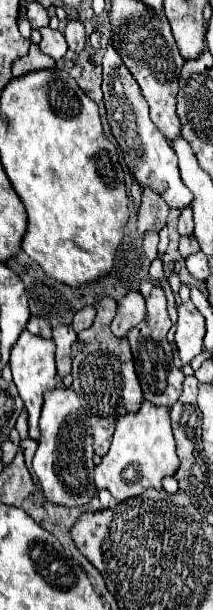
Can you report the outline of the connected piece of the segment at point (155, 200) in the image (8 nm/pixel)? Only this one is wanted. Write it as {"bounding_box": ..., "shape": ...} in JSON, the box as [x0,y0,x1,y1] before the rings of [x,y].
{"bounding_box":[137,190,169,238],"shape":[[[143,190],[141,208],[139,208],[139,220],[137,220],[139,236],[143,238],[145,232],[149,232],[149,230],[159,232],[167,222],[167,214],[169,214],[169,208],[163,202],[163,198],[159,198],[151,190]]]}

